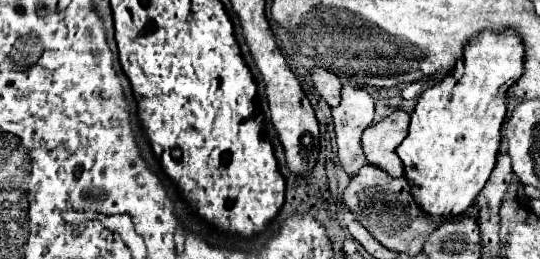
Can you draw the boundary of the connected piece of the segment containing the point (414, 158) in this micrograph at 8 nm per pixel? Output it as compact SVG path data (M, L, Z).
M483 30L473 38L473 42L467 42L453 70L445 74L439 84L427 88L419 96L411 114L409 134L397 148L397 154L403 160L411 192L427 214L449 218L465 212L489 180L499 152L501 124L507 112L507 94L515 80L523 74L523 58L523 38L519 38L515 30Z

